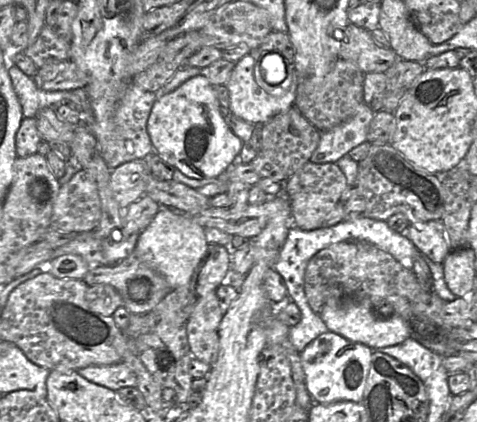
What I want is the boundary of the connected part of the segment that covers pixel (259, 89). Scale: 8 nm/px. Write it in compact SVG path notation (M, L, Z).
M253 50L235 63L230 78L226 83L230 95L230 109L237 117L254 125L264 125L276 115L286 112L295 104L298 75L292 64L287 66L287 76L278 85L269 83L265 78L262 60L265 51Z

